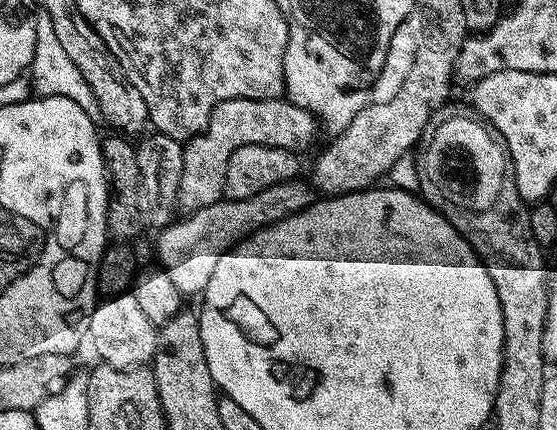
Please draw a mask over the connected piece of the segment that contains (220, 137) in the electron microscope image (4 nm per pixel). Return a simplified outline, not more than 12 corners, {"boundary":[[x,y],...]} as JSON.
{"boundary":[[279,99],[217,104],[184,144],[178,204],[225,193],[243,145],[300,152],[318,116]]}

